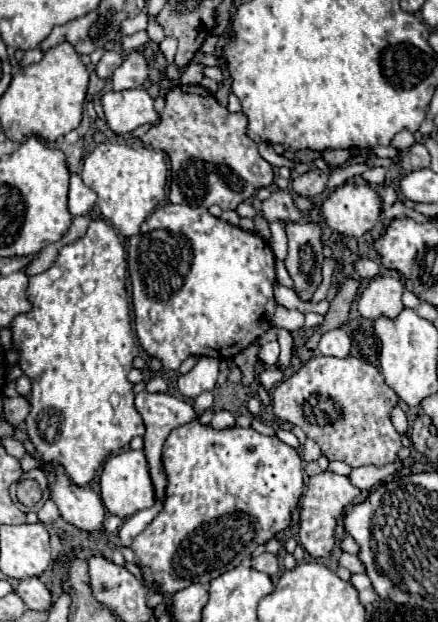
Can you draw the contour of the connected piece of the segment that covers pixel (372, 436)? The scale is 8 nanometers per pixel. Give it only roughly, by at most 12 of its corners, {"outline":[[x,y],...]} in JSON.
{"outline":[[312,357],[272,411],[328,461],[384,467],[398,395],[358,357]]}

